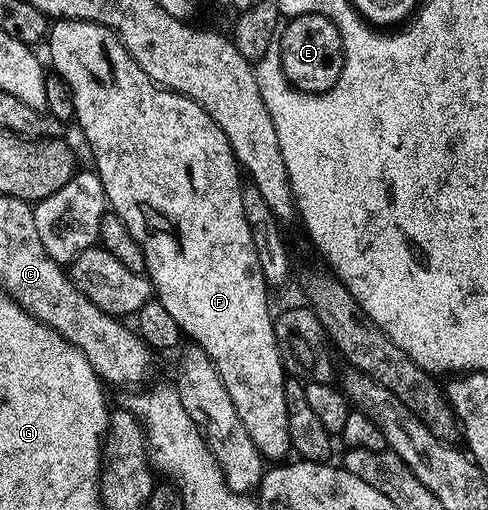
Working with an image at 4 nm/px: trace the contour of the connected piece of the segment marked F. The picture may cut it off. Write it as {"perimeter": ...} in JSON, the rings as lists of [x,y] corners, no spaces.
{"perimeter":[[[75,18],[56,20],[51,23],[46,35],[46,47],[48,54],[52,57],[52,66],[60,73],[62,81],[68,85],[72,93],[72,106],[76,109],[76,118],[80,121],[80,130],[88,141],[88,150],[96,161],[94,173],[102,180],[104,197],[107,205],[120,217],[122,225],[128,229],[128,234],[140,245],[144,253],[144,266],[146,277],[152,284],[155,297],[174,316],[174,324],[178,324],[181,335],[191,340],[195,345],[201,346],[215,362],[216,370],[220,374],[222,384],[226,392],[230,392],[230,400],[234,400],[234,408],[246,424],[246,432],[250,432],[250,440],[254,440],[254,448],[258,448],[261,458],[265,460],[284,460],[289,457],[292,445],[290,444],[290,432],[288,431],[288,417],[286,416],[286,392],[284,391],[284,379],[286,371],[276,343],[276,328],[274,325],[274,310],[268,307],[268,293],[270,287],[268,281],[262,276],[262,264],[258,264],[258,252],[254,248],[254,236],[250,236],[250,224],[246,220],[246,212],[242,208],[242,196],[240,195],[242,181],[242,169],[236,161],[230,140],[218,128],[218,124],[202,109],[194,100],[186,96],[176,94],[173,90],[166,90],[163,86],[156,85],[146,72],[130,56],[128,49],[124,47],[114,31],[100,26],[96,22],[78,22]]]}

